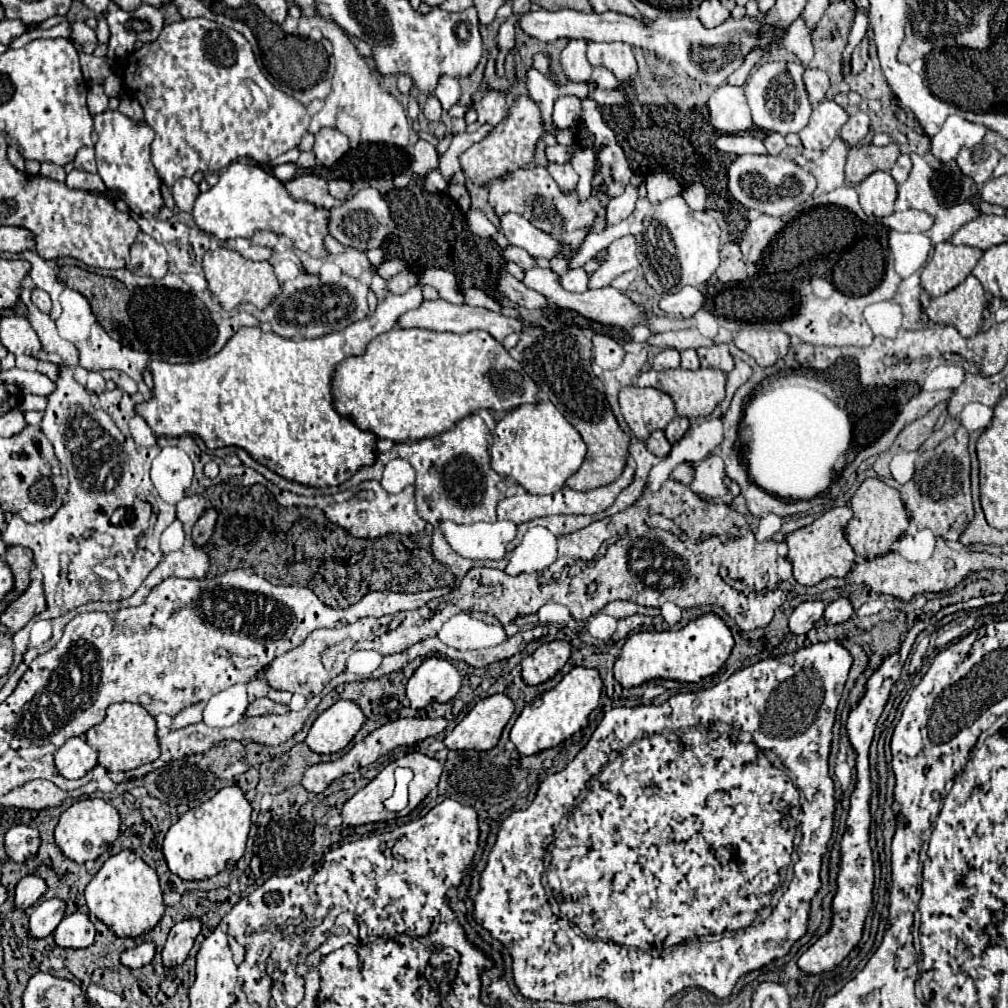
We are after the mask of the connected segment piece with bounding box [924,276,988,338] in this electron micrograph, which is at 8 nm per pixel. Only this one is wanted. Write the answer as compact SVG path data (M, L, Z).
M968 276L960 286L956 286L948 294L932 298L924 312L932 322L952 324L964 338L970 338L980 332L986 306L988 300L984 286L978 278Z

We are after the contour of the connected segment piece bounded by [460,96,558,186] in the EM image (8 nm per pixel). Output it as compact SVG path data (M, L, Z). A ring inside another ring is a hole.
M518 96L518 98L514 98L514 104L510 106L508 116L498 126L494 126L494 130L484 140L480 140L478 144L470 146L466 152L460 154L460 166L472 184L486 186L490 180L506 178L506 176L510 176L510 172L522 168L524 164L530 164L534 160L536 142L544 134L554 136L556 132L558 132L558 128L554 124L544 122L538 102L534 102L528 96Z

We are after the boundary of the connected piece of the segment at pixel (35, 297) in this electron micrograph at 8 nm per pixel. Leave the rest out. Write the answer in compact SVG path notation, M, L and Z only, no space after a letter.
M36 288L36 290L32 292L32 302L34 302L34 306L36 306L40 312L44 312L44 314L48 314L50 308L52 308L50 296L48 296L44 290L40 290L40 288Z

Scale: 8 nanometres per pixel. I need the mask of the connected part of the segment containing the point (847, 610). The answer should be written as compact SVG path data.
M838 598L838 600L834 600L832 604L826 606L826 610L824 610L824 620L826 620L828 624L842 624L842 622L846 622L852 614L854 614L854 608L852 608L850 600L848 600L848 598Z

